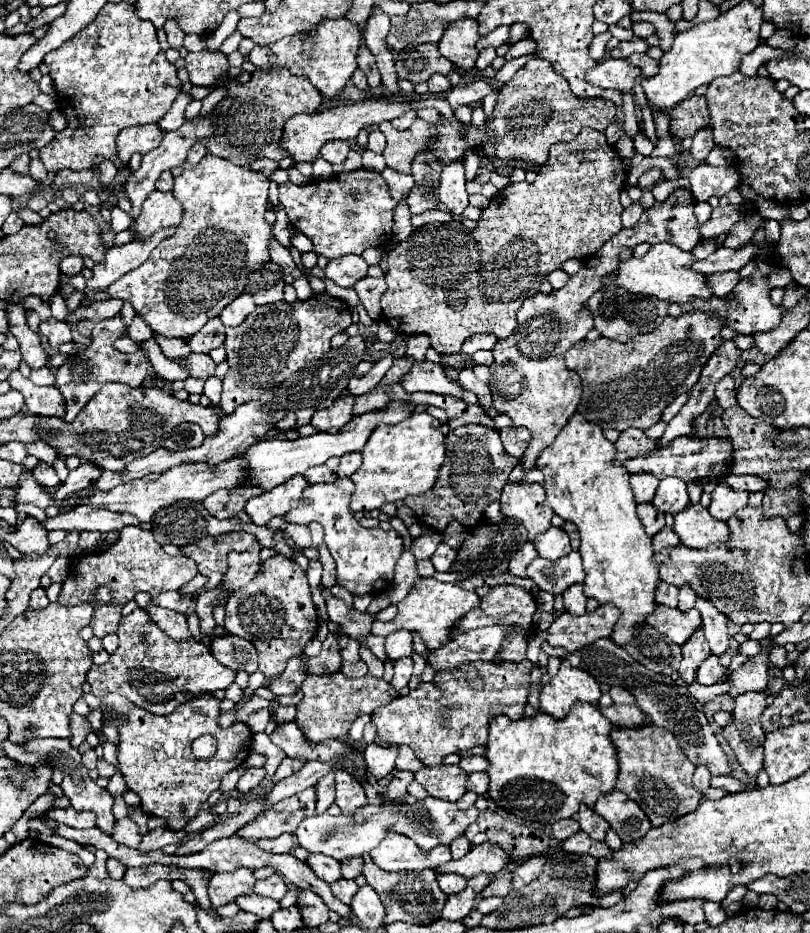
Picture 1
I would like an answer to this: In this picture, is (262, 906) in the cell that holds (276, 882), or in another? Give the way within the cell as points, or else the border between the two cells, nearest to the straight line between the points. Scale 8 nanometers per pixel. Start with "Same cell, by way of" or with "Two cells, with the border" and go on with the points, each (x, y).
Two cells, with the border (254, 894), (258, 894), (264, 897), (271, 897), (272, 899), (276, 899), (276, 901), (279, 902)

